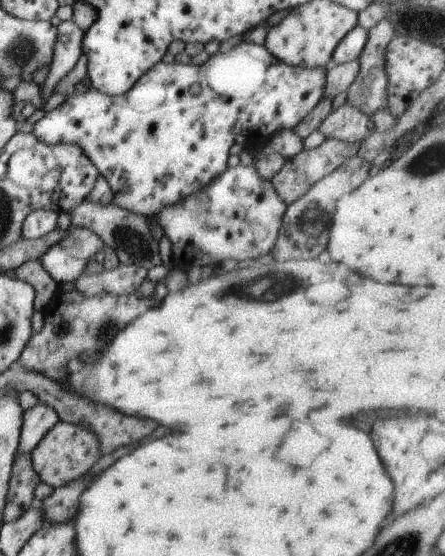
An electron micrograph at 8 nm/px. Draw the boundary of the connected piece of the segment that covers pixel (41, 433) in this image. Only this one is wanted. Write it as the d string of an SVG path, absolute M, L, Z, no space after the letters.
M37 403L23 413L20 443L17 452L23 456L39 444L49 429L61 420L59 413L47 403Z

